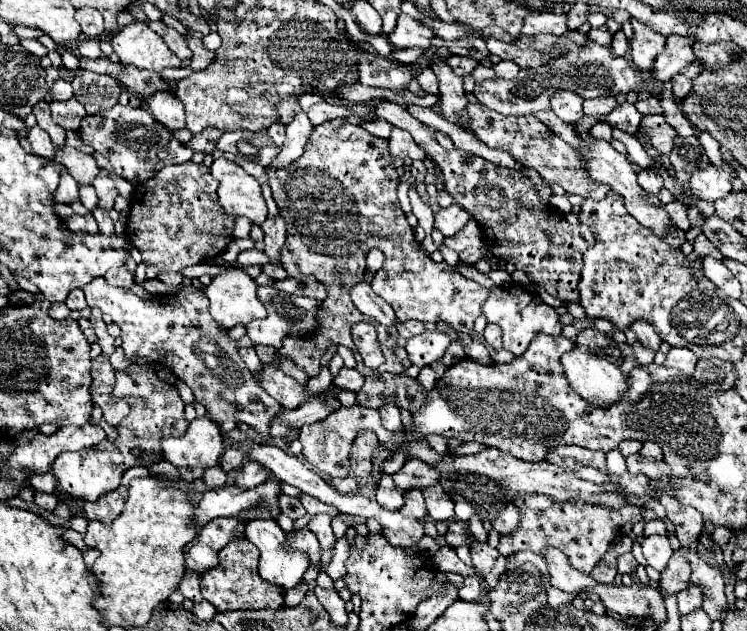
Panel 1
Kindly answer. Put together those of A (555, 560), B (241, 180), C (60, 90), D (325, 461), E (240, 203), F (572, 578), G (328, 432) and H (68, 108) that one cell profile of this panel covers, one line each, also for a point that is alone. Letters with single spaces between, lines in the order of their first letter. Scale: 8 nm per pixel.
A F
B E
C
D G
H

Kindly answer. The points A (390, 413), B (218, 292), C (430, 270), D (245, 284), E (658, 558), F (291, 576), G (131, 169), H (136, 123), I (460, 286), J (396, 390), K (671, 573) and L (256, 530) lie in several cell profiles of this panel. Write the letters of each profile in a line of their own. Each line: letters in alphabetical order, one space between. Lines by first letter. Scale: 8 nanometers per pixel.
A
B D
C I
E
F L
G H
J
K

